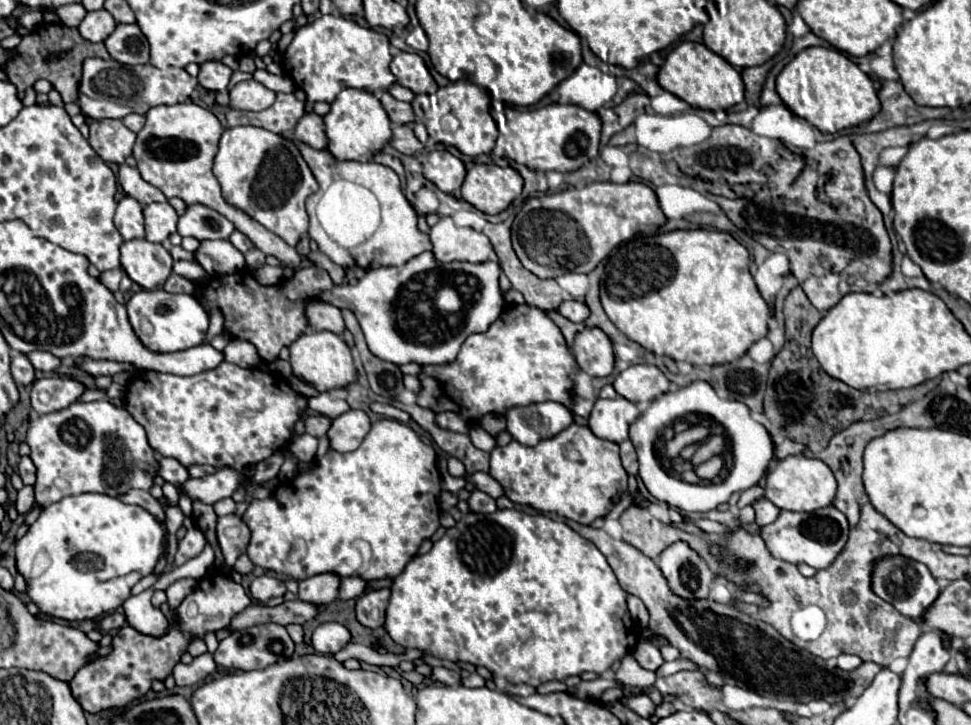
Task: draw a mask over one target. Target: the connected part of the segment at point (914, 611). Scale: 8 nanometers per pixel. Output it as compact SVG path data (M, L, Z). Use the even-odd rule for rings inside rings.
M883 556L875 560L871 572L871 588L879 598L883 598L891 606L895 606L903 616L913 620L919 618L925 612L925 606L929 606L939 594L939 584L931 576L929 568L905 556Z

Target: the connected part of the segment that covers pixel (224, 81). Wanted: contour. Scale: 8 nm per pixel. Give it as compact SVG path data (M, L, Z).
M207 60L199 66L199 74L197 74L197 80L203 88L207 90L215 90L215 92L221 92L227 88L229 84L229 78L231 78L231 68L225 66L223 62L215 62L215 60Z

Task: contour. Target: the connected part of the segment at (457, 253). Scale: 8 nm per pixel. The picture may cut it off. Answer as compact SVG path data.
M441 216L429 230L433 244L433 256L437 262L489 262L495 258L495 250L483 232L473 228L461 228L451 216Z

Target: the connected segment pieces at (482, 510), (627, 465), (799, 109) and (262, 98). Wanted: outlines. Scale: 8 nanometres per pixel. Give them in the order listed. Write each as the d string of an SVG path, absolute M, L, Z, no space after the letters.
M473 490L471 492L467 504L469 504L469 510L473 514L491 514L491 512L497 510L495 500L491 496L487 496L485 492L479 492L479 490Z
M625 440L619 444L621 448L621 462L623 462L623 468L627 470L627 474L637 474L637 454L635 454L635 448L633 448L633 442L631 440Z
M823 46L805 48L781 70L777 76L777 94L793 114L805 118L823 134L863 124L881 110L871 78L843 52Z
M243 80L243 82L235 84L233 90L229 92L229 96L231 96L233 108L253 110L253 112L265 110L275 102L275 92L255 80Z

